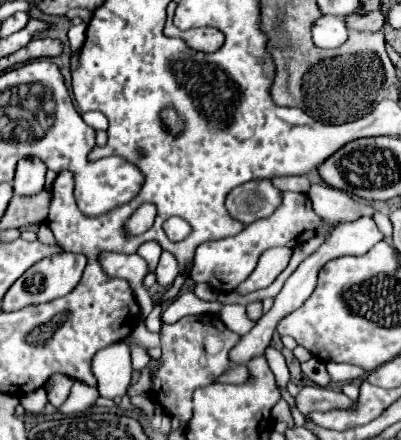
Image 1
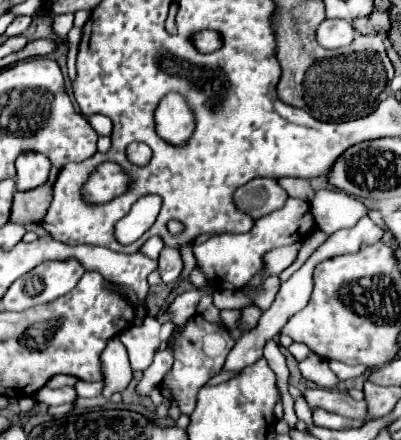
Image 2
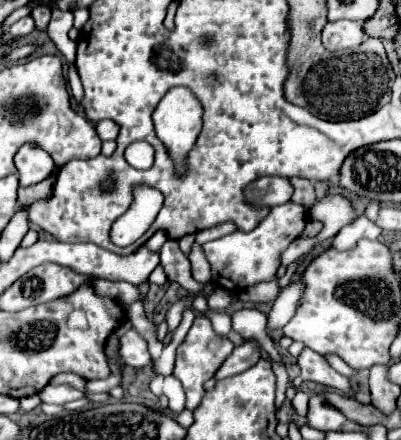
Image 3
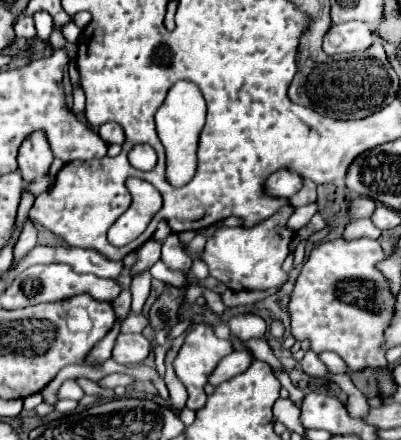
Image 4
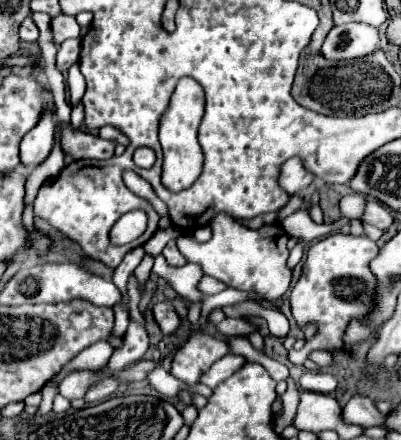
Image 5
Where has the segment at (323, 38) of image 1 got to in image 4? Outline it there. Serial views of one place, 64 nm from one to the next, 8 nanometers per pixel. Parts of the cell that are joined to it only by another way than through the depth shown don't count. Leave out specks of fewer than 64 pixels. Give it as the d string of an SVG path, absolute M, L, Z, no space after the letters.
M364 22L334 24L324 36L324 52L328 56L360 52L370 48L372 42L374 42L374 30Z

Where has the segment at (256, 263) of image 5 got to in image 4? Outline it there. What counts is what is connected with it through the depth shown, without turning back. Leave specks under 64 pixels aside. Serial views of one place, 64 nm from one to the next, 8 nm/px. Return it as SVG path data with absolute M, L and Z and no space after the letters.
M292 206L280 208L278 214L270 216L268 220L260 222L252 228L230 228L224 226L224 222L214 224L216 232L206 242L204 250L200 252L202 262L208 266L208 272L212 278L226 284L230 290L268 290L268 288L282 288L288 278L282 270L284 256L288 256L288 244L294 238L294 234L286 228L288 216L294 212Z

